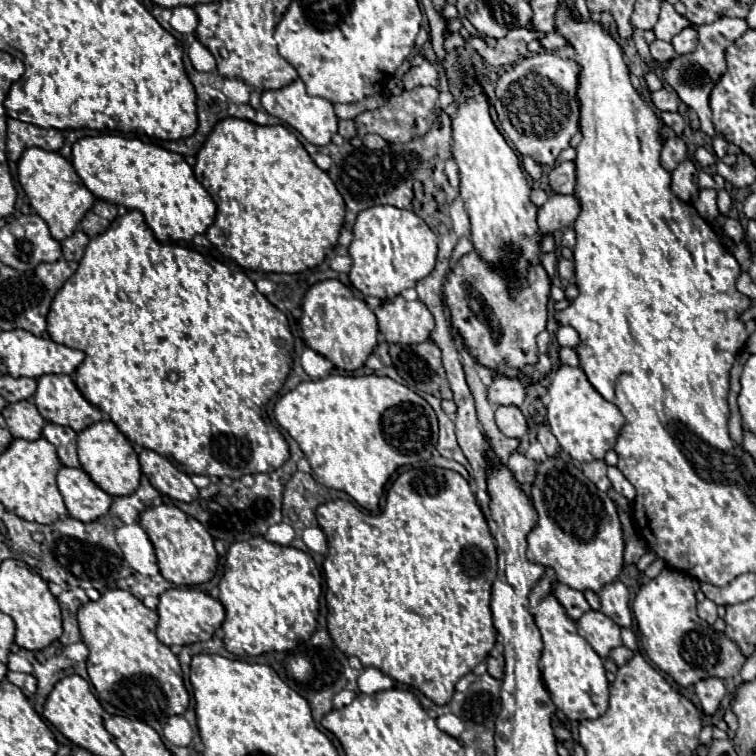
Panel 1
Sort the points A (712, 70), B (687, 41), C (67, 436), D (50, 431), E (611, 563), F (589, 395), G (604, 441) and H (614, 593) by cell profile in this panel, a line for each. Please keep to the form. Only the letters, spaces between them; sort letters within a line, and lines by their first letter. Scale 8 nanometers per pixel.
A
B
C D
E
F G
H

